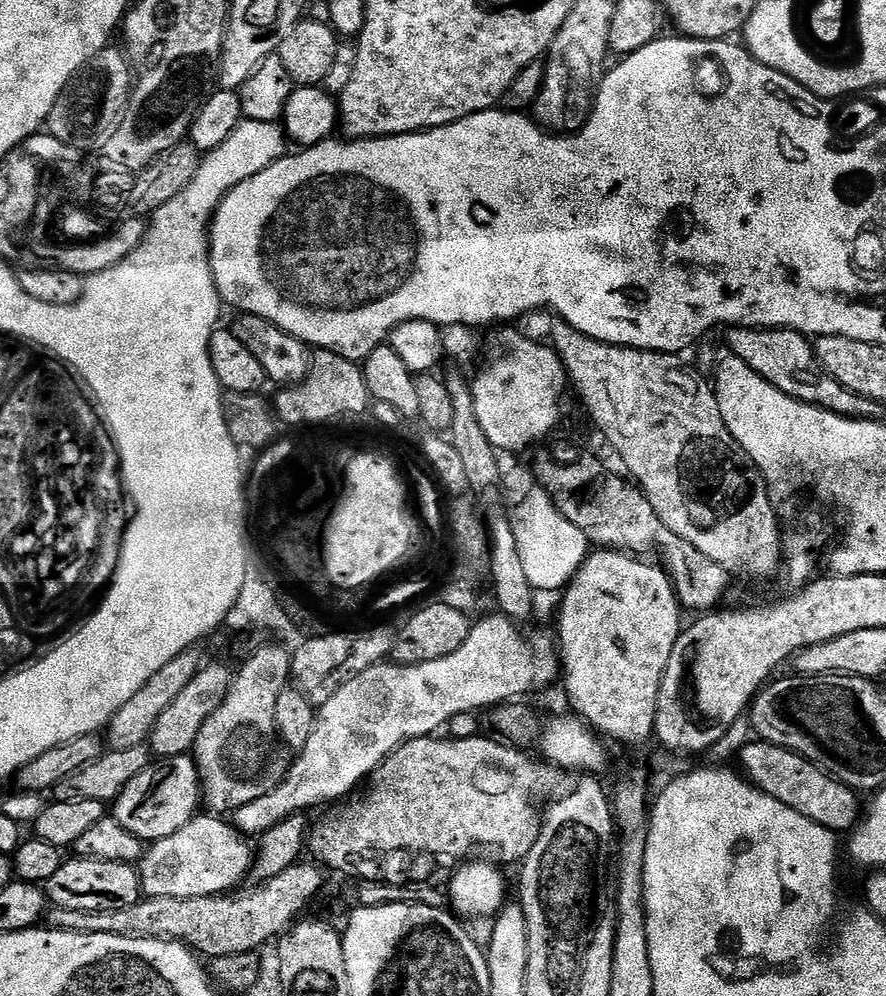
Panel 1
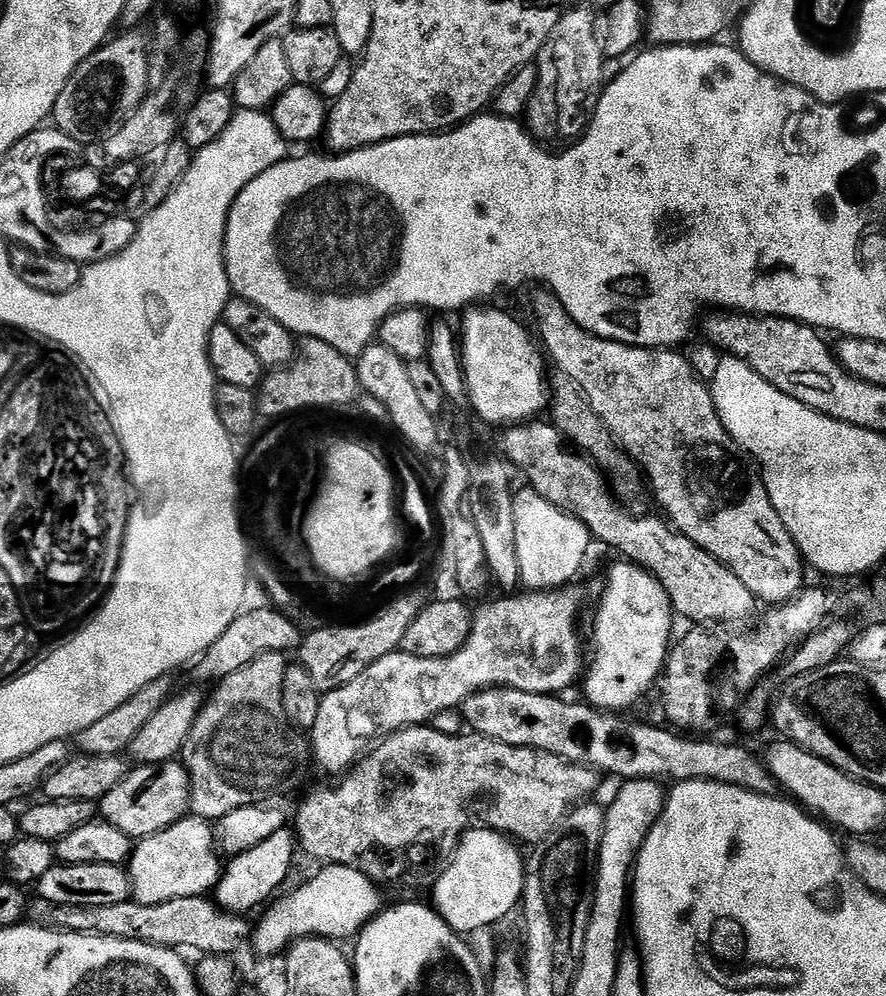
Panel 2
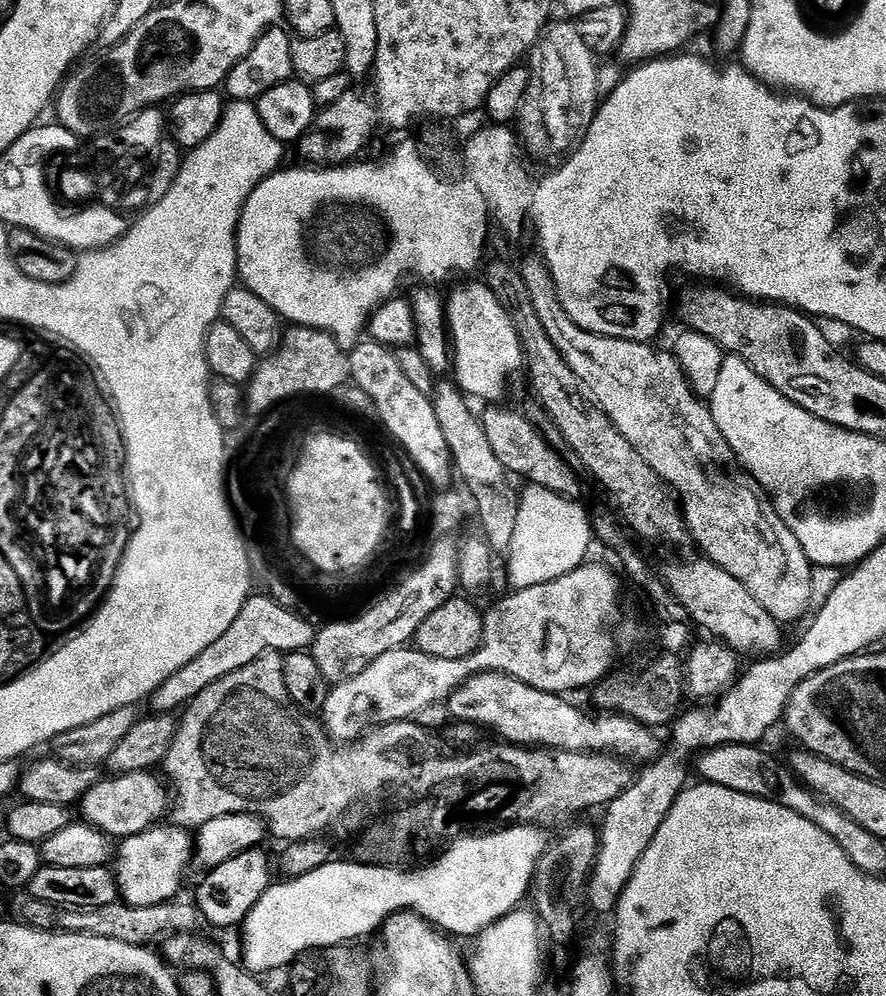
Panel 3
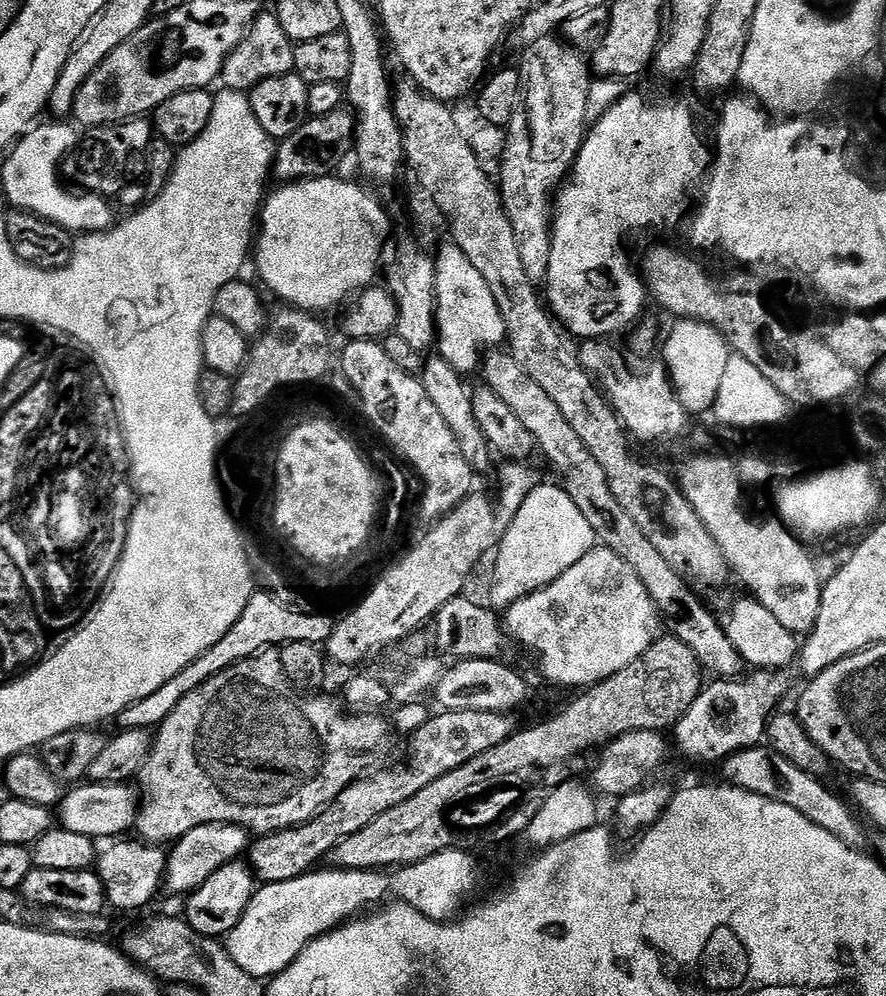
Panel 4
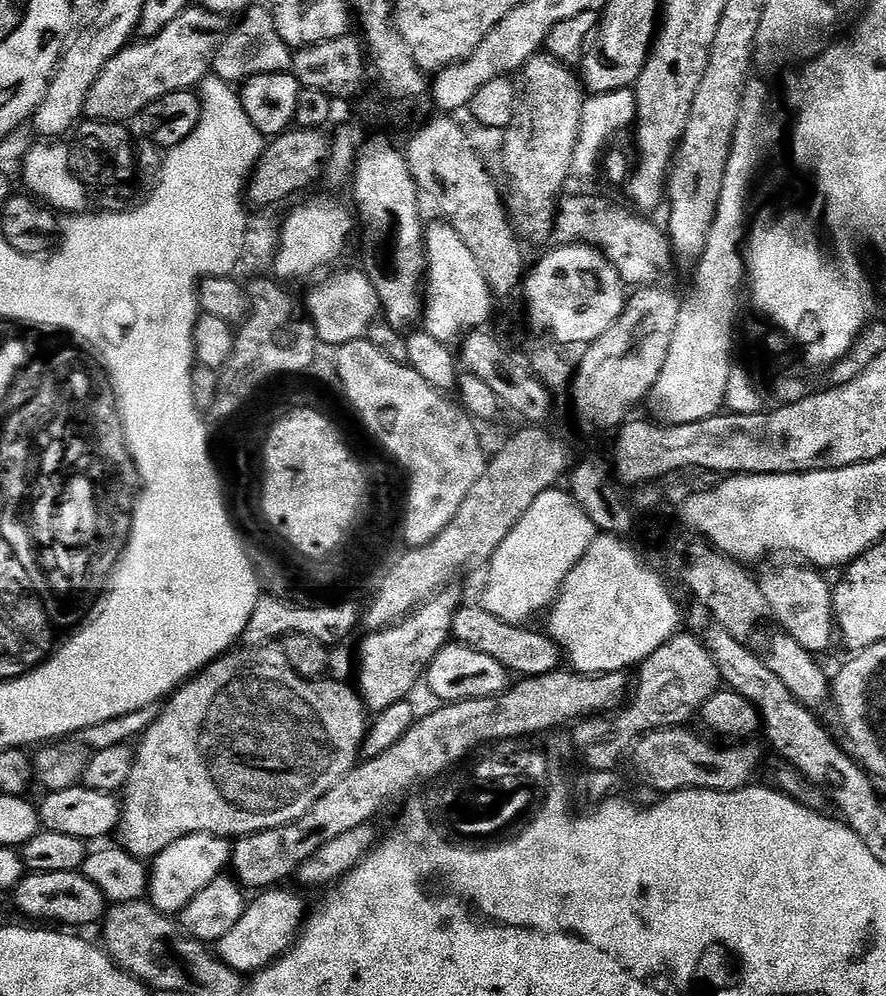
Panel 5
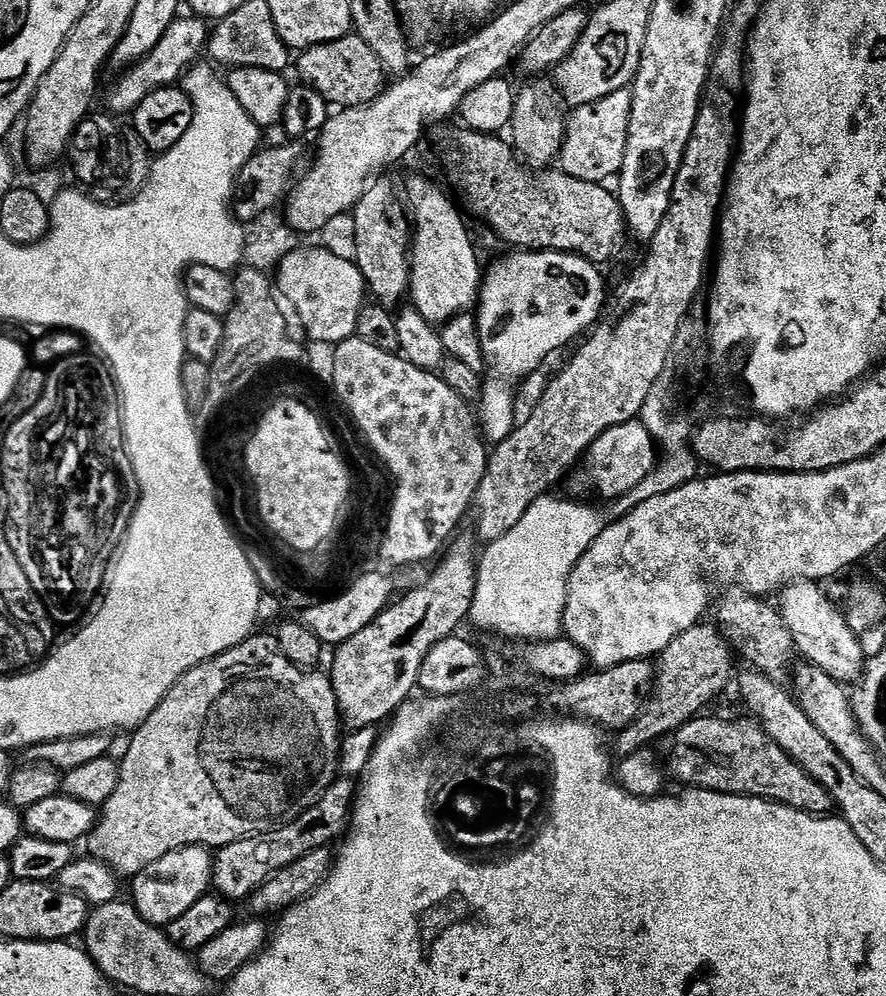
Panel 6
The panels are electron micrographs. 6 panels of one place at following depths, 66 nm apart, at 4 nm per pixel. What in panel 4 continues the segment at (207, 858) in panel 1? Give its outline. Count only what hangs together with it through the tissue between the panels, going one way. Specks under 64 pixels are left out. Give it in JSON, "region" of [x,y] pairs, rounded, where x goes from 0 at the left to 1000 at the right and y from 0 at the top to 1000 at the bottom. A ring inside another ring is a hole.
{"region":[[[131,841],[117,850],[112,852],[106,874],[117,888],[125,911],[135,916],[153,916],[183,896],[185,874],[190,868],[190,855],[184,850],[153,841]]]}

